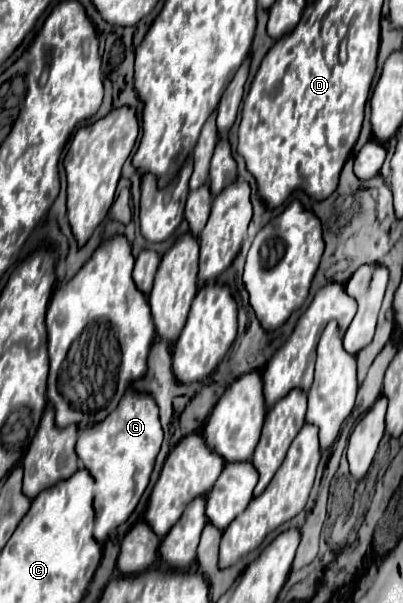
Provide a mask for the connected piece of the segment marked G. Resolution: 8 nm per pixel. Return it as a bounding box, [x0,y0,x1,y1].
[77,390,163,542]

